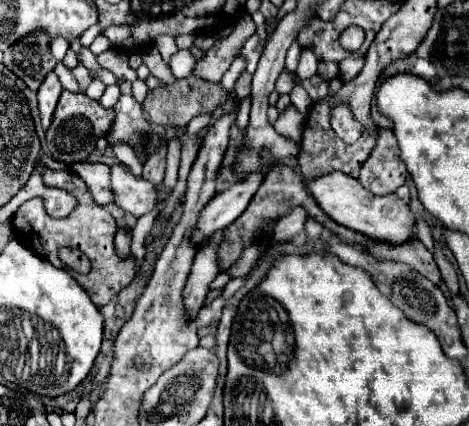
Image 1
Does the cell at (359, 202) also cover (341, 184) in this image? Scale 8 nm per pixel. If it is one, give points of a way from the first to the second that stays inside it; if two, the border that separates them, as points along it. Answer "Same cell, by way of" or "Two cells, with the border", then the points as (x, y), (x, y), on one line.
Same cell, by way of (348, 196)

